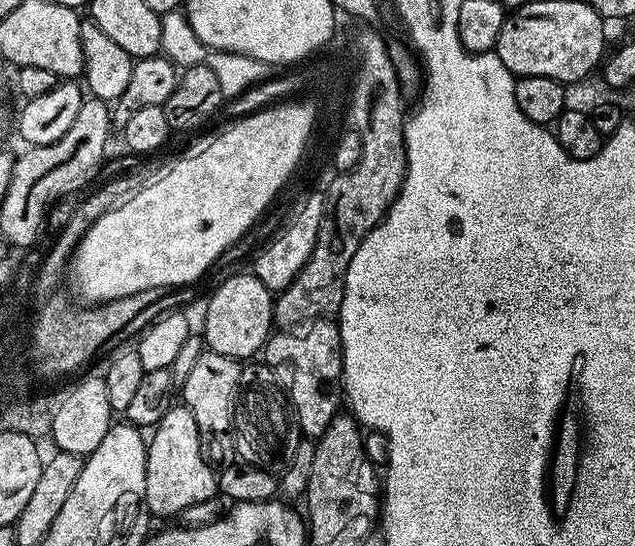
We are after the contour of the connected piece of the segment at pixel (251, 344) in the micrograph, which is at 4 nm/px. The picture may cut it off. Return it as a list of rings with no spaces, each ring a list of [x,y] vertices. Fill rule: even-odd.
[[[253,274],[230,276],[210,296],[206,304],[206,321],[202,328],[206,331],[204,344],[209,351],[231,356],[233,360],[246,362],[249,356],[263,351],[272,335],[274,324],[274,301],[270,289]]]

